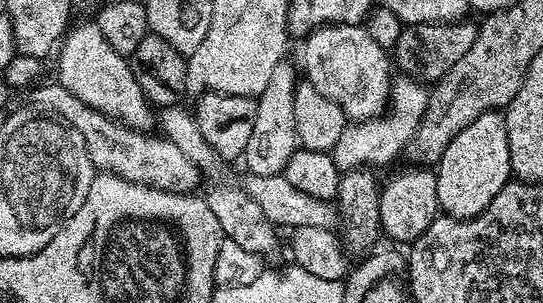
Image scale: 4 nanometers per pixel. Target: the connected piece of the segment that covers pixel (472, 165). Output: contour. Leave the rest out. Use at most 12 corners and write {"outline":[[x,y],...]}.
{"outline":[[481,113],[441,153],[440,212],[472,219],[512,178],[507,120]]}

